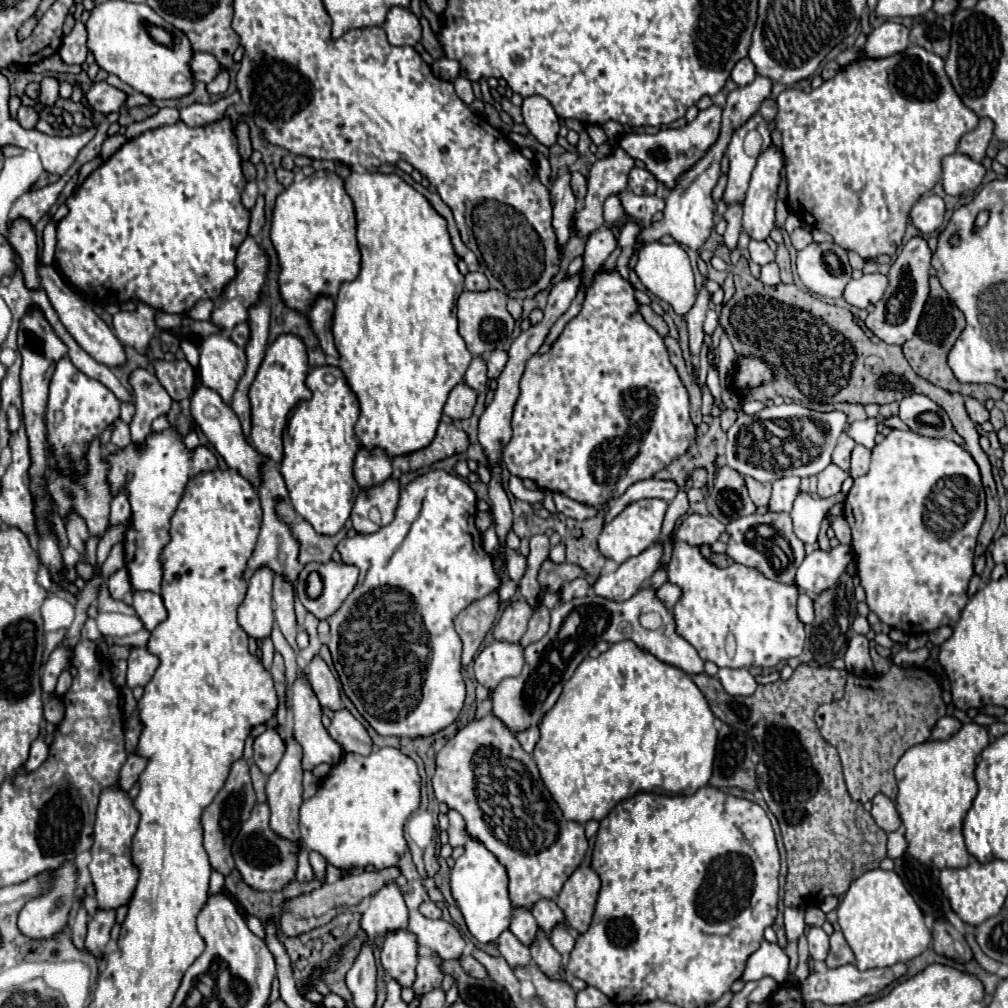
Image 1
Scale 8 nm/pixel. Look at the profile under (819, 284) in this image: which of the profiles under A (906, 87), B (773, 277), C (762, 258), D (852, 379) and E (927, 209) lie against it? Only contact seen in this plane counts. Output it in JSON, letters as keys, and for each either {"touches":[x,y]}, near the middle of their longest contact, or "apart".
{"A":{"touches":[840,246]},"B":"apart","C":"apart","D":{"touches":[816,295]},"E":"apart"}

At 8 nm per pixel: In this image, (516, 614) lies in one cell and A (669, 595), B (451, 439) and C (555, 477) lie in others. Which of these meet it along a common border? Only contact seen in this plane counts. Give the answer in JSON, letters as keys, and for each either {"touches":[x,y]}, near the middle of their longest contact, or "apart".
{"A":"apart","B":"apart","C":"apart"}

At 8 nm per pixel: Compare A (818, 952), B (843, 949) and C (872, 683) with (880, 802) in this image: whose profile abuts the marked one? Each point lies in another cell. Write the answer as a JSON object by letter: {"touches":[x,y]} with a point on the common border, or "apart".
{"A":"apart","B":"apart","C":{"touches":[884,794]}}

